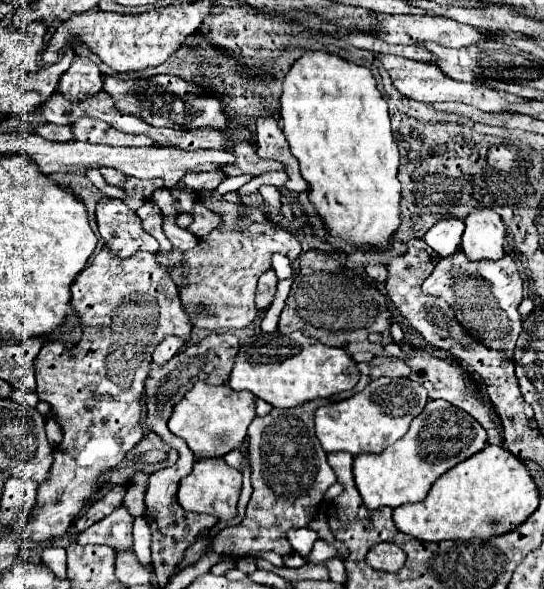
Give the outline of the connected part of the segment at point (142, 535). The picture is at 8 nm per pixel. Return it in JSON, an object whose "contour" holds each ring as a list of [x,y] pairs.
{"contour":[[[135,517],[135,527],[133,527],[133,551],[137,559],[141,559],[141,565],[147,565],[151,569],[151,531],[149,525],[145,523],[145,517]]]}

